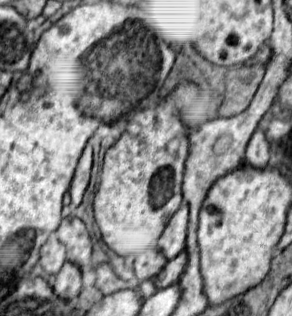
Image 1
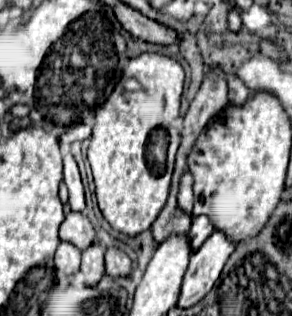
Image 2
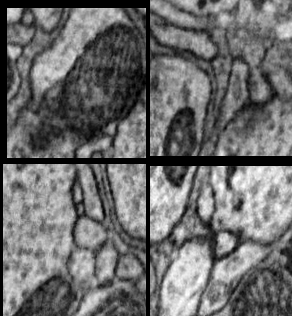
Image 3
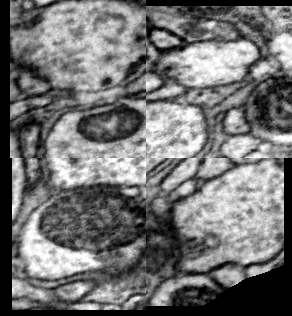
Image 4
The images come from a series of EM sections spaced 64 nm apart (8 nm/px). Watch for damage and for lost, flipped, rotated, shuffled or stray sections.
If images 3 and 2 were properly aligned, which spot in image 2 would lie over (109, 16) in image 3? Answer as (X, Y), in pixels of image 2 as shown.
(80, 2)

